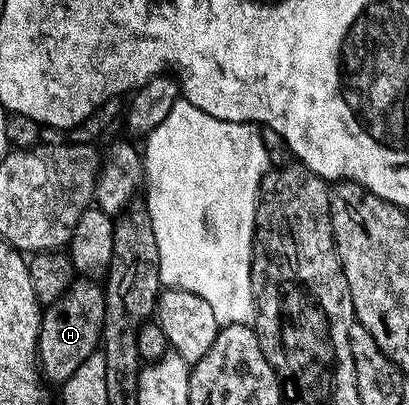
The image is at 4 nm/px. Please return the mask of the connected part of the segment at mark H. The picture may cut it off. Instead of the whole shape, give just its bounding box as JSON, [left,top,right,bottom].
[37,279,105,385]

